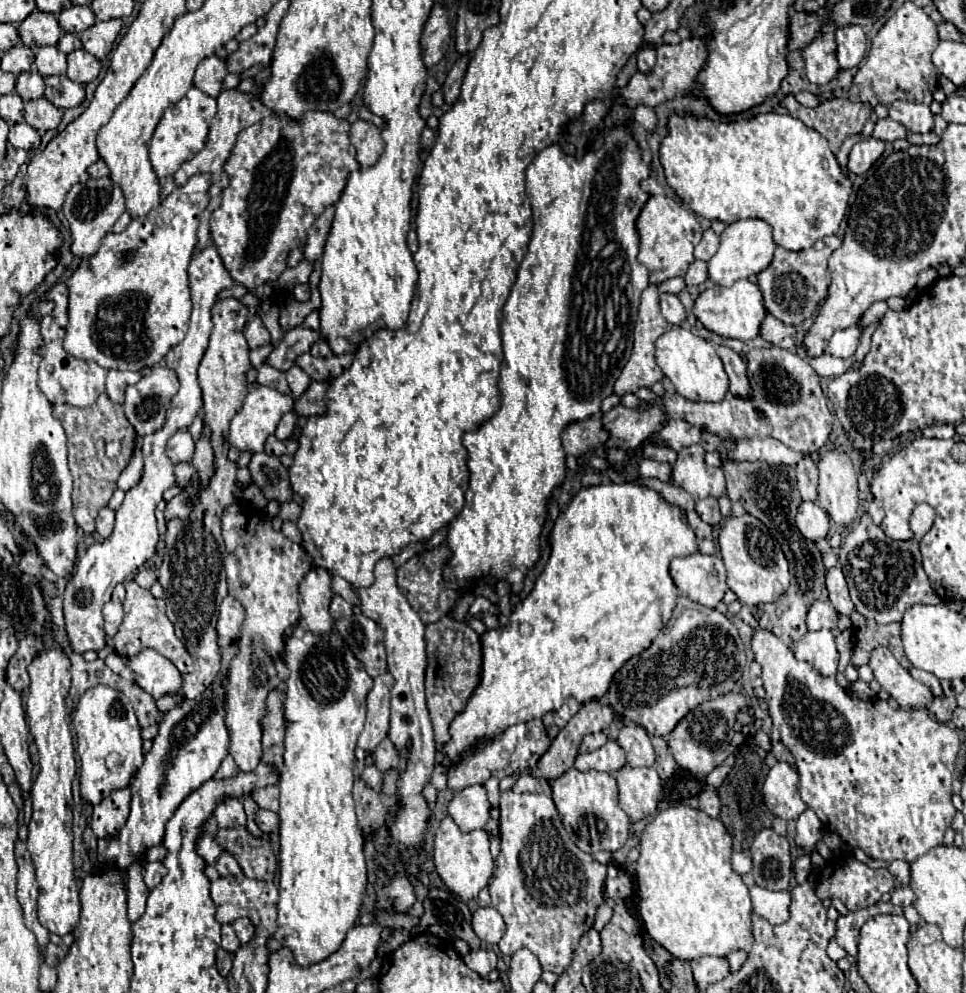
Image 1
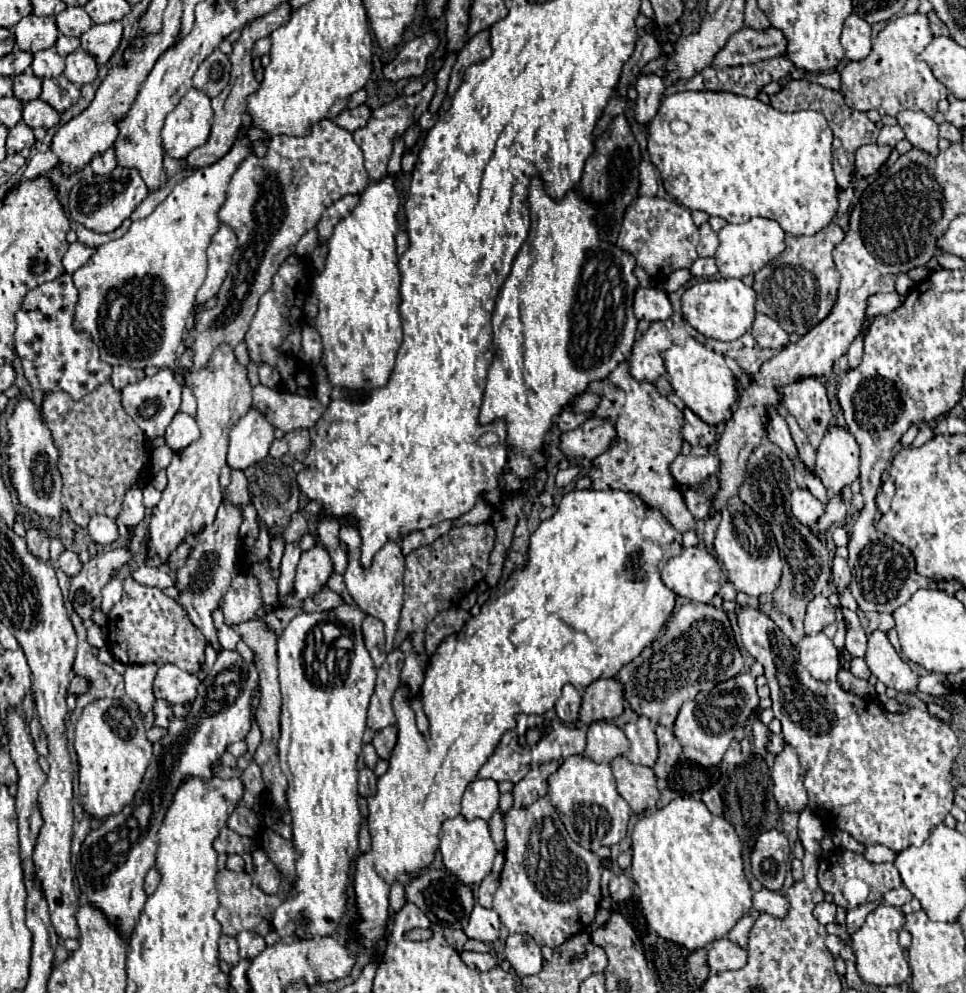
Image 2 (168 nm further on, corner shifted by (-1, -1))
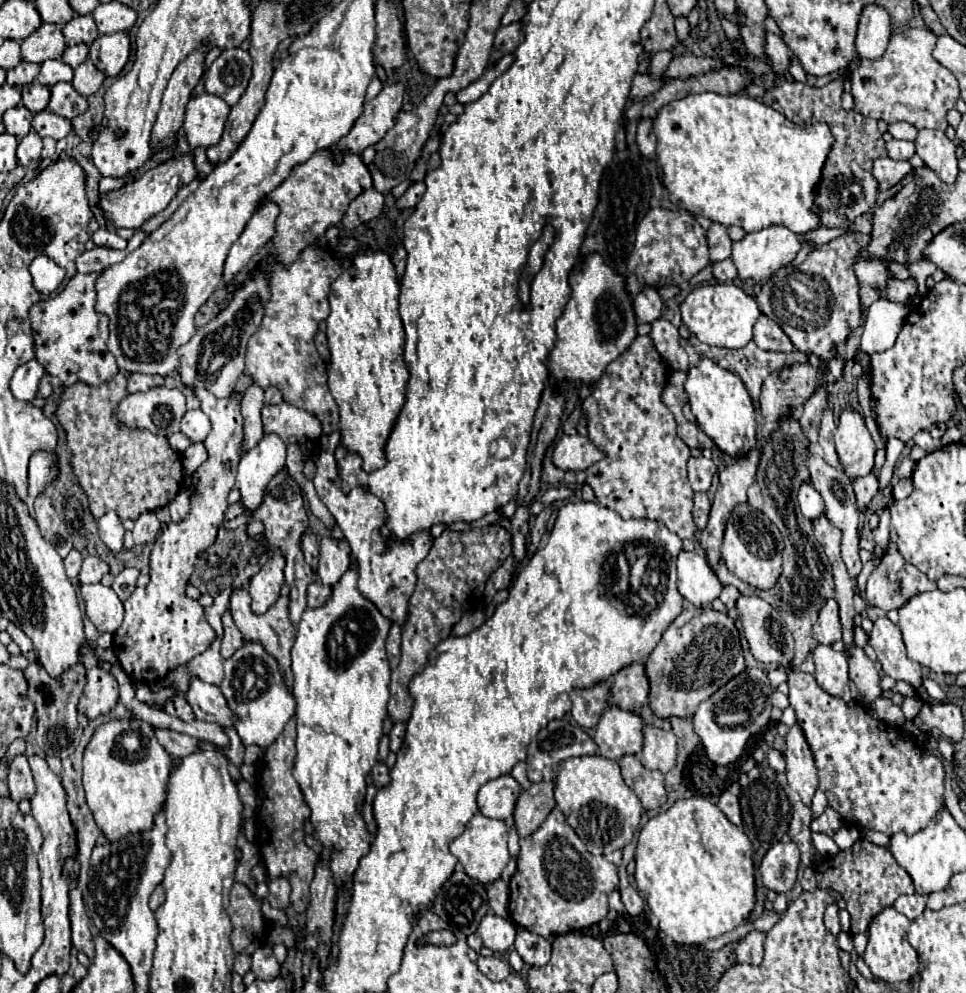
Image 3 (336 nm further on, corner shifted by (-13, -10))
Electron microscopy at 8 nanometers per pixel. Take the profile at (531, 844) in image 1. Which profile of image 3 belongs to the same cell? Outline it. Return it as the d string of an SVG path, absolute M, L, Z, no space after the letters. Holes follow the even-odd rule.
M558 807L552 809L542 827L526 839L520 839L520 859L514 877L510 879L510 915L512 919L528 927L530 931L548 937L550 933L560 935L572 929L586 929L602 921L608 913L608 895L618 887L618 869L604 855L590 855L586 845L580 841L576 831L566 823L566 817Z

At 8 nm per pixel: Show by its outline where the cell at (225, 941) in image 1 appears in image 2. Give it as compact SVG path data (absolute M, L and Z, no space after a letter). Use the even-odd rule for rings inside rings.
M222 934L222 936L220 936L220 960L228 962L230 966L234 966L234 964L240 960L236 938L226 936L226 934Z

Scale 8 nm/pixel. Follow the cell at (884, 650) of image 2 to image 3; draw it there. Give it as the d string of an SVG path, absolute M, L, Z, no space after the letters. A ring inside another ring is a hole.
M888 617L876 619L870 631L870 645L874 647L886 675L896 681L908 681L914 689L922 685L920 665L906 657L902 633L896 623L892 623Z

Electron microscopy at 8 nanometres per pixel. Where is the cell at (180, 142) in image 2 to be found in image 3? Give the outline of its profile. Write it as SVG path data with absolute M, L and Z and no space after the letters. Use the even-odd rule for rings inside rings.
M204 93L192 97L186 107L184 131L192 149L198 145L212 147L220 141L226 117L230 113L230 105L216 95Z

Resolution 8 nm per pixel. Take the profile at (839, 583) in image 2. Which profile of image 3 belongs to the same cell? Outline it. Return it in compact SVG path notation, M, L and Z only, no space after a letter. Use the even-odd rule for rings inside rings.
M810 453L808 457L808 469L810 469L810 481L812 485L818 489L818 493L822 495L826 507L824 507L824 515L832 521L832 525L836 525L842 531L842 559L848 567L848 573L852 577L858 577L860 569L862 569L862 561L860 561L860 533L858 533L858 523L860 523L860 511L856 505L856 497L852 491L852 479L840 471L830 467L822 457Z

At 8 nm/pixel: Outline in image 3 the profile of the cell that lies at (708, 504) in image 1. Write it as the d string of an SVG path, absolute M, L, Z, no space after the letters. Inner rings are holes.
M694 493L694 507L692 507L692 515L694 515L694 523L698 529L704 529L708 523L708 513L710 513L710 499L706 493Z

